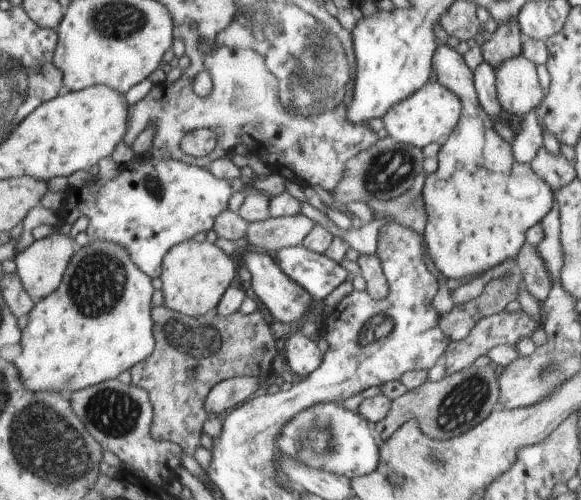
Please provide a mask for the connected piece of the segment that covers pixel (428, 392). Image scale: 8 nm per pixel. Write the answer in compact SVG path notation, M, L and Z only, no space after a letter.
M493 365L482 367L468 366L439 381L426 381L421 386L408 390L403 396L392 401L388 415L376 423L376 430L383 440L389 439L402 424L417 419L427 436L437 440L447 440L462 435L477 426L493 412L499 400L499 382Z

